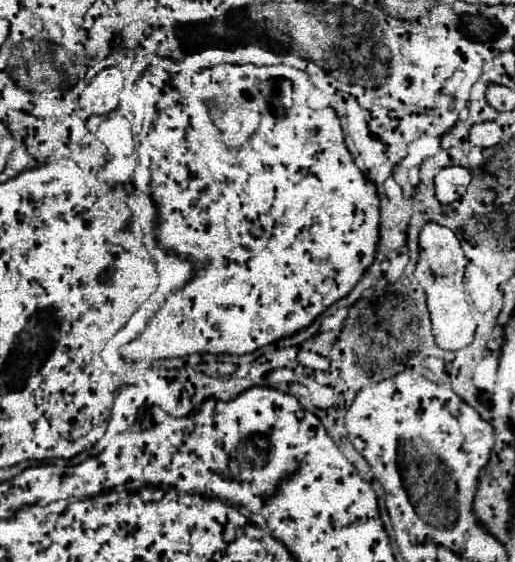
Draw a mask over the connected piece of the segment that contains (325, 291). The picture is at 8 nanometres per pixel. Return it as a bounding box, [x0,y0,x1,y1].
[121,60,379,360]

